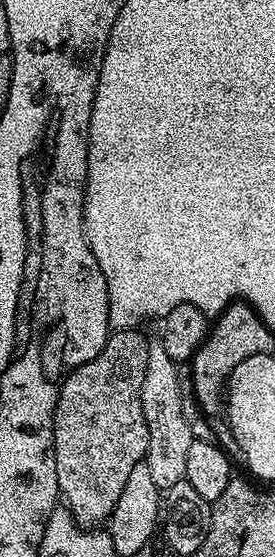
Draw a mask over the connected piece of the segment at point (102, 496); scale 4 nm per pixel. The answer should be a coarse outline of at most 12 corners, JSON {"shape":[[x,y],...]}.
{"shape":[[111,344],[60,382],[60,497],[112,516],[148,450],[142,376]]}

